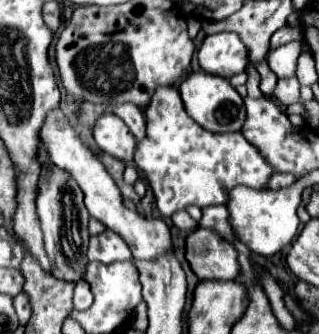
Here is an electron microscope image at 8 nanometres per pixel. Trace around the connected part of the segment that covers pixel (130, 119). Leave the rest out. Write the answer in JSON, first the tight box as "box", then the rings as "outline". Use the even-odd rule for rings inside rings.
{"box":[111,104,145,140],"outline":[[[121,104],[121,108],[111,108],[111,110],[129,126],[129,130],[137,140],[145,138],[145,116],[141,108],[133,108],[133,104]]]}

